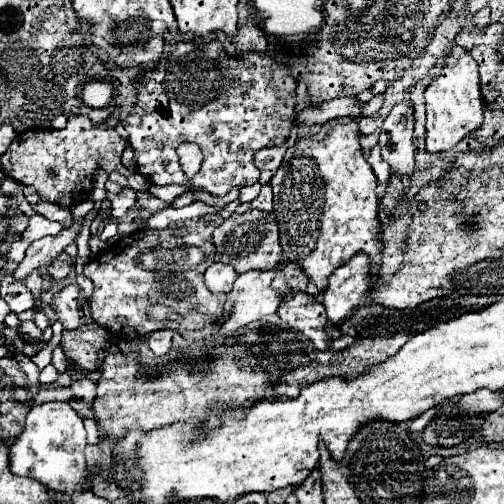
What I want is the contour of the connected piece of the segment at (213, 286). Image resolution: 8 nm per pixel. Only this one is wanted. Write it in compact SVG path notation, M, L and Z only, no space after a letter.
M213 263L205 271L205 283L213 293L229 293L233 289L235 277L237 277L235 269L231 265L223 265L223 263Z

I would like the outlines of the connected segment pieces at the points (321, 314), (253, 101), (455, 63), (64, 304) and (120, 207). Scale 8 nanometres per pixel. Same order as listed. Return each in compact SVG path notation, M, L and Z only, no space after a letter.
M297 293L293 297L285 295L281 307L277 309L277 317L291 329L309 337L319 351L329 351L333 339L341 335L337 329L325 327L325 307L307 293Z
M209 41L209 43L177 43L177 49L173 51L173 61L167 63L163 69L155 69L149 75L139 77L139 93L147 95L143 103L141 113L133 119L123 119L123 127L127 121L127 135L129 143L135 153L137 171L153 185L183 185L187 183L185 173L181 171L177 147L183 141L197 143L203 151L203 165L201 171L193 177L193 191L209 191L213 195L227 195L235 187L253 185L259 181L259 169L253 165L253 155L259 149L283 145L295 125L295 89L297 81L291 77L291 69L283 63L277 63L267 53L259 51L247 51L239 57L227 55L221 41Z
M455 45L445 59L443 71L425 89L427 103L427 151L441 153L455 147L465 135L473 133L483 121L483 101L479 91L479 71L467 49Z
M69 284L59 294L53 296L51 306L55 309L58 320L64 329L77 329L80 326L78 297L80 290L76 284Z
M123 187L121 189L121 193L117 193L117 195L113 195L113 193L107 193L107 199L111 201L111 205L113 205L113 215L115 217L123 217L133 205L135 205L135 191L133 189L129 189L129 187Z

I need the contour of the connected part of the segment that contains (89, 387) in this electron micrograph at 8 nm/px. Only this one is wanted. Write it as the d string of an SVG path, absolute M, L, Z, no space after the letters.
M69 371L69 375L73 377L73 383L71 383L71 389L75 391L75 395L77 395L77 399L81 399L83 403L87 403L89 407L91 407L91 403L93 403L93 399L95 399L95 383L93 381L89 381L89 379L83 379L83 381L77 381L75 379L75 373L73 371Z

